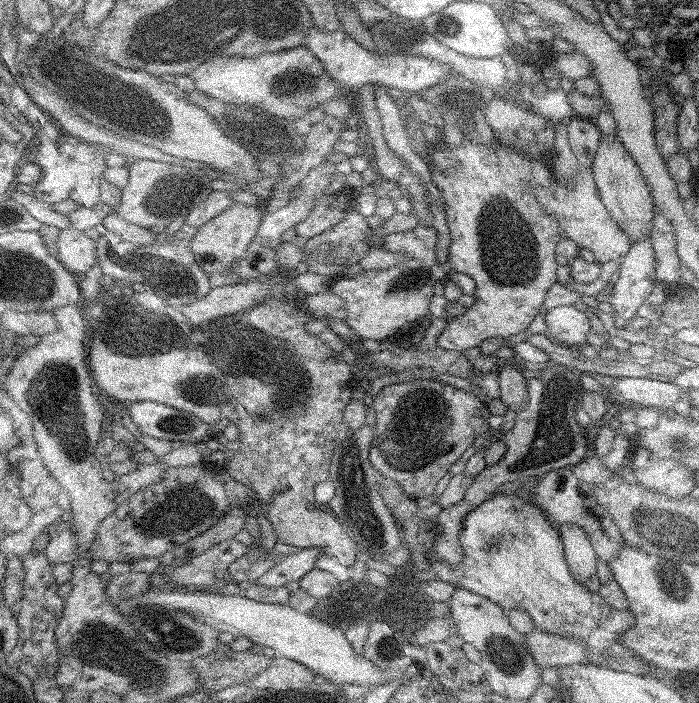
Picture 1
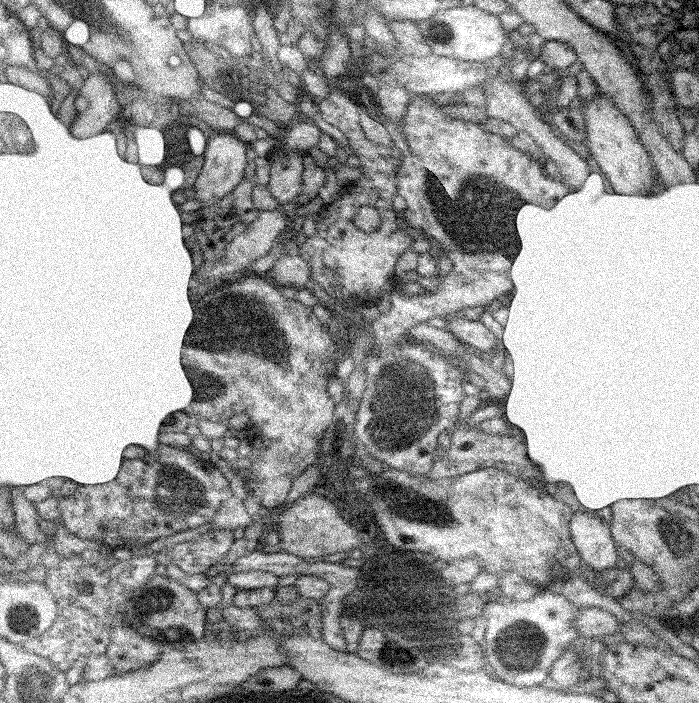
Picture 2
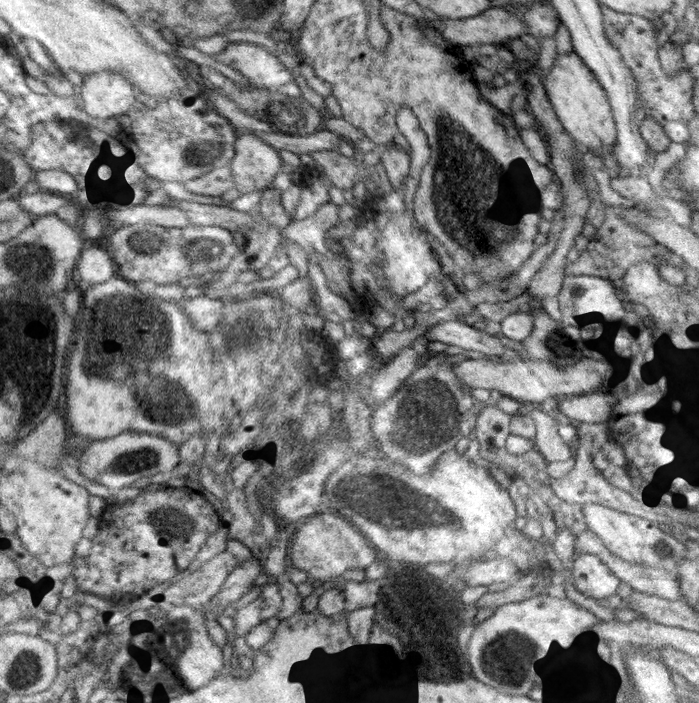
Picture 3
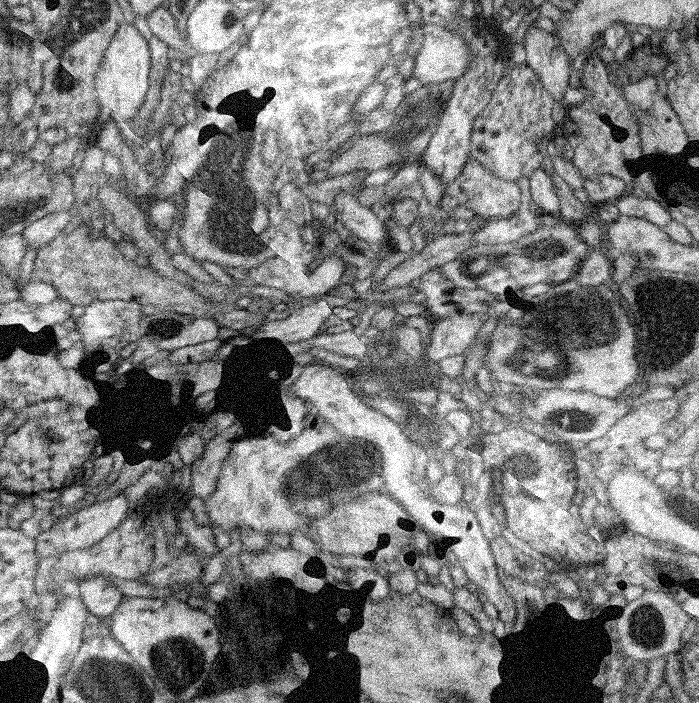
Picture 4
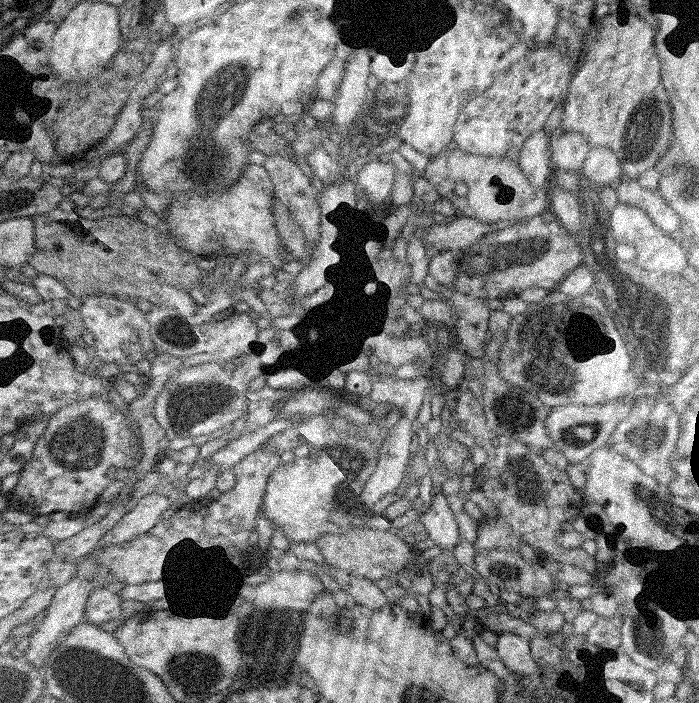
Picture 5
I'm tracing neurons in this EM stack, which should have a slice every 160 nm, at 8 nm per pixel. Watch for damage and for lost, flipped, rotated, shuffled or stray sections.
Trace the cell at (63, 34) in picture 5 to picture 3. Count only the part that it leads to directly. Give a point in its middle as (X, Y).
(575, 94)

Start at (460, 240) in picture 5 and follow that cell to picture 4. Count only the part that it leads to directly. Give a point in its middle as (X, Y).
(523, 223)

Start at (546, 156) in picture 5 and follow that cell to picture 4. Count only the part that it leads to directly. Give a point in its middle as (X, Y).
(542, 189)

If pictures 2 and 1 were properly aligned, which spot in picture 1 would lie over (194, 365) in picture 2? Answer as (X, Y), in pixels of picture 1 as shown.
(189, 366)

